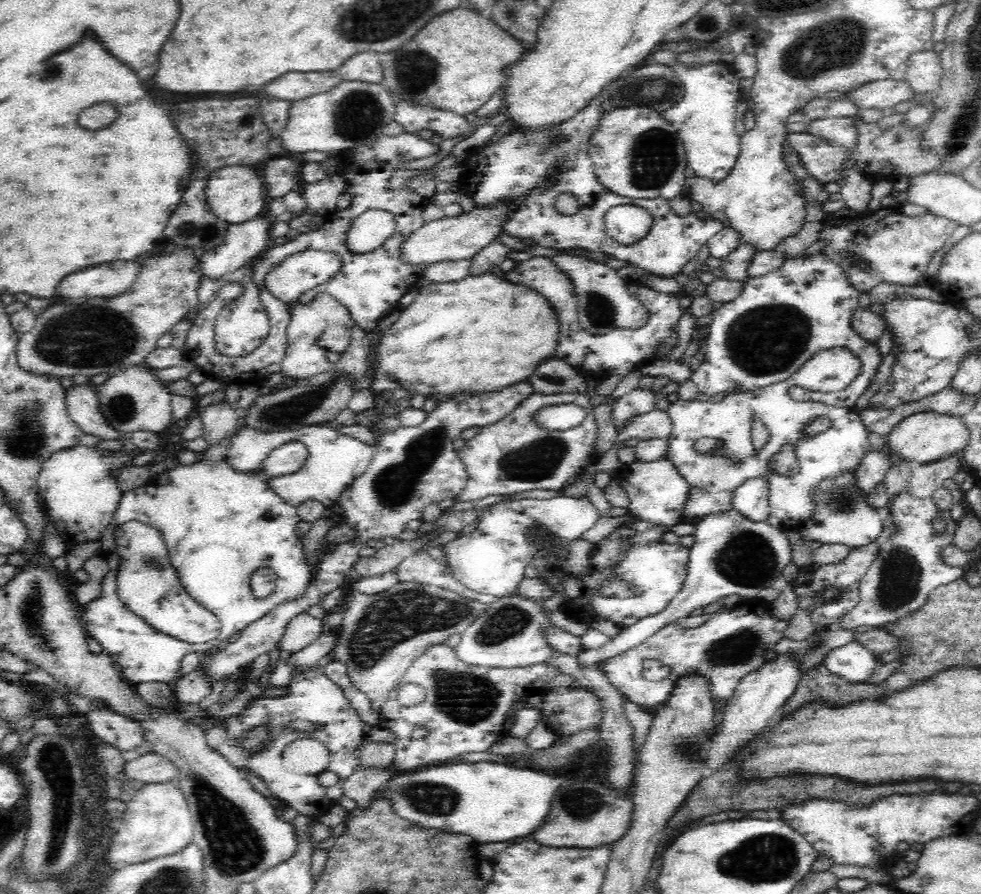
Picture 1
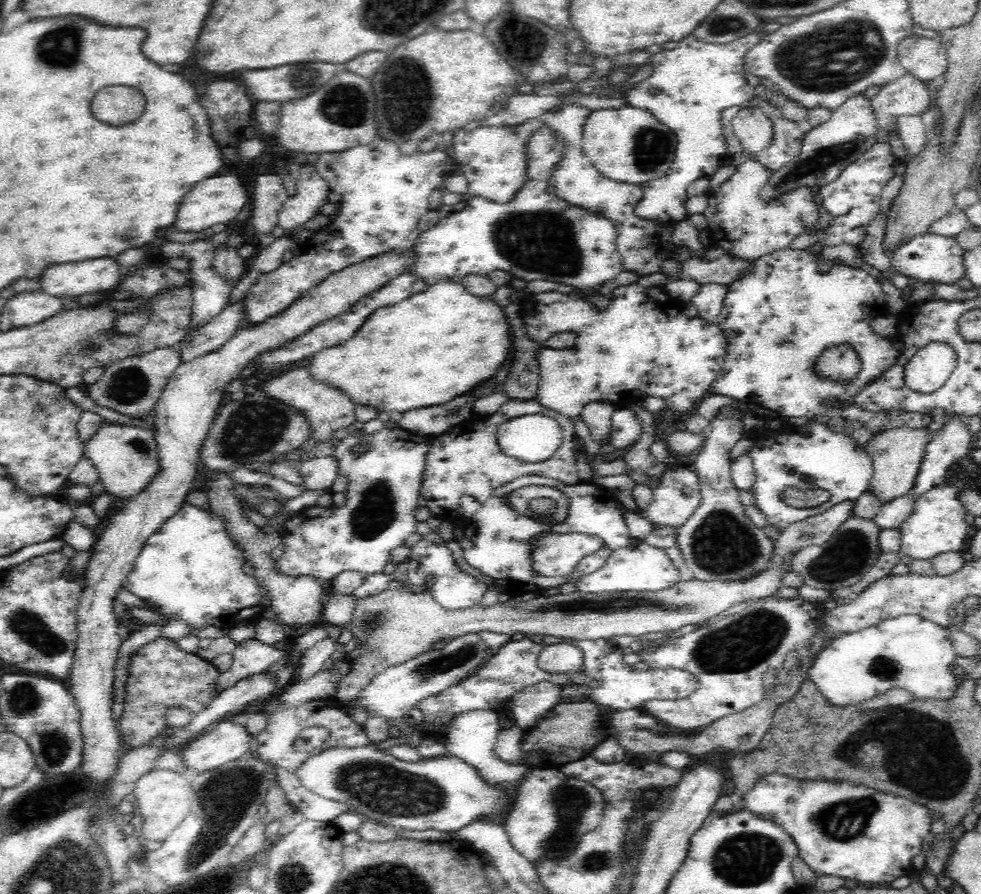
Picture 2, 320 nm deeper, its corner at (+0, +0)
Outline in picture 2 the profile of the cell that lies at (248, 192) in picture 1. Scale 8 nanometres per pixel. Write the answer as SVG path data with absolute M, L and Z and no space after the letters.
M238 172L216 174L214 178L206 178L198 182L198 186L194 186L190 194L186 194L180 208L180 216L174 226L182 232L200 232L222 222L231 225L233 220L242 215L242 208L251 204L251 197L252 192L248 190L246 182L240 178Z

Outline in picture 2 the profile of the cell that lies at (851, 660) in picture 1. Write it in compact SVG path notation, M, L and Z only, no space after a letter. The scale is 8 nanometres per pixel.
M910 614L842 634L816 655L809 679L838 706L860 704L896 687L912 691L914 699L949 699L958 688L951 667L956 658L949 639L951 628Z

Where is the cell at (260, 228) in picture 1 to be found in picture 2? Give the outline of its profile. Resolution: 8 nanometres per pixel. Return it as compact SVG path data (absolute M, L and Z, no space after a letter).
M199 240L194 242L167 242L159 246L161 256L165 260L172 257L186 258L189 260L189 273L191 276L193 317L192 326L188 333L199 324L214 318L223 308L229 304L228 299L232 292L233 282L230 278L218 273L212 268L214 244L212 240Z

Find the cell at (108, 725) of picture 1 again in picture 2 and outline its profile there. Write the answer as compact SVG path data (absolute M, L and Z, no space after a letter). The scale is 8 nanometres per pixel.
M255 637L244 640L234 648L232 666L216 675L216 694L217 697L226 690L232 689L240 680L244 680L253 674L266 671L280 662L282 658L291 655L291 650L278 649L270 644L263 643Z

